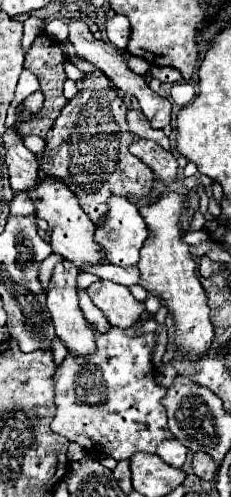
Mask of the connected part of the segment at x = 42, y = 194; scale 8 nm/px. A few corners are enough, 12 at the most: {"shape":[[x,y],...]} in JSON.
{"shape":[[51,177],[29,191],[53,253],[77,269],[107,263],[97,225]]}

